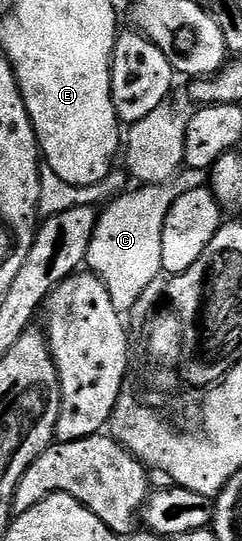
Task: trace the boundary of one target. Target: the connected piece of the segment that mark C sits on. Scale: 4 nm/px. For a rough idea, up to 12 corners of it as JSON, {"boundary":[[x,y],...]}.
{"boundary":[[210,171],[140,185],[102,209],[86,265],[120,316],[162,273],[161,232]]}

